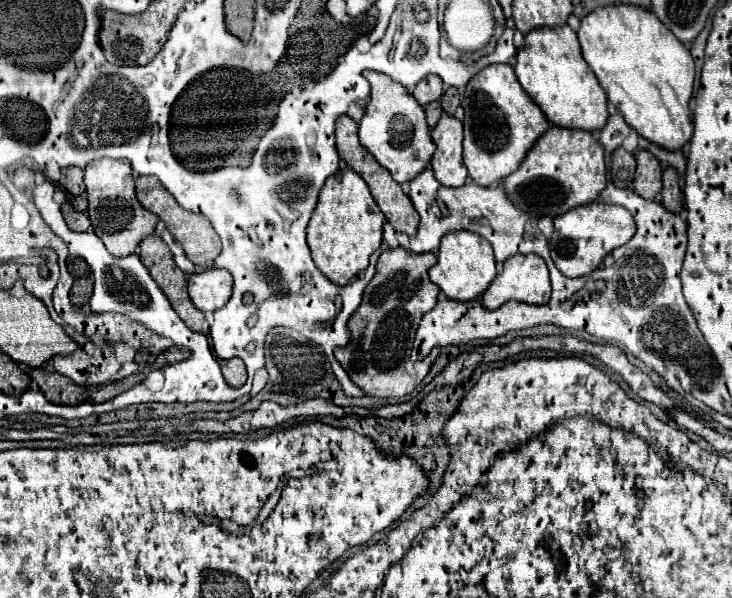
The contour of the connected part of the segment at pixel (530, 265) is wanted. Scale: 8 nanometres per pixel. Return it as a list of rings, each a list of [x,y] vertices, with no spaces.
[[[515,254],[503,262],[501,272],[493,278],[491,286],[481,294],[481,304],[487,310],[495,310],[509,300],[521,300],[527,304],[547,304],[549,296],[551,296],[551,284],[549,284],[549,272],[545,262],[535,254],[527,254],[527,256]]]

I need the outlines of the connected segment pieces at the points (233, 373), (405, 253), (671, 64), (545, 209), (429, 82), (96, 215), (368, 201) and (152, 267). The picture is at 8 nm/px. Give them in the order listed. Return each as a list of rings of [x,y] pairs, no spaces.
[[[241,358],[237,360],[221,360],[221,372],[223,378],[227,380],[227,384],[231,386],[243,386],[243,382],[247,380],[247,372],[245,372],[245,364]]]
[[[389,248],[381,252],[377,272],[365,286],[357,312],[347,322],[351,338],[345,346],[335,348],[335,358],[365,394],[377,398],[401,398],[411,394],[439,356],[439,352],[433,350],[423,360],[411,358],[417,324],[437,302],[439,288],[427,276],[427,270],[435,262],[437,258],[433,254],[413,254],[405,248]]]
[[[615,4],[615,6],[599,6],[587,16],[581,18],[581,26],[577,30],[579,44],[583,46],[583,58],[589,68],[595,72],[601,88],[605,90],[609,102],[621,110],[625,122],[637,130],[637,134],[645,136],[651,142],[659,142],[659,146],[667,146],[667,150],[675,150],[675,146],[683,146],[691,138],[693,122],[689,100],[693,94],[695,80],[695,64],[689,50],[659,22],[659,18],[647,10],[633,4]]]
[[[551,126],[533,148],[527,152],[521,166],[503,178],[505,194],[529,216],[557,216],[573,206],[589,204],[599,198],[599,192],[605,188],[605,158],[603,146],[587,130]]]
[[[425,76],[413,90],[413,96],[419,104],[427,106],[433,100],[439,100],[443,94],[443,80],[439,80],[437,76]]]
[[[101,158],[85,166],[85,186],[89,200],[89,218],[95,234],[103,240],[105,248],[111,250],[113,256],[129,256],[135,252],[137,244],[155,232],[157,216],[145,210],[135,198],[135,184],[131,176],[131,166],[127,160],[111,160]]]
[[[339,170],[329,176],[319,192],[317,206],[307,226],[307,244],[315,266],[335,284],[347,284],[369,264],[369,256],[383,238],[385,216],[373,200],[365,180],[353,170]]]
[[[149,236],[139,244],[139,256],[141,262],[147,266],[151,278],[157,282],[157,286],[163,290],[163,294],[169,298],[173,310],[179,314],[179,318],[197,332],[207,334],[209,324],[201,310],[197,310],[187,294],[187,280],[183,270],[173,262],[173,256],[167,248],[167,244],[157,236]]]

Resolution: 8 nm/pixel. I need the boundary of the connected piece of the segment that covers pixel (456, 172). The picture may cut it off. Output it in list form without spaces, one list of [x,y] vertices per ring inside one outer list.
[[[443,114],[437,126],[433,128],[433,142],[437,150],[431,158],[431,168],[435,178],[443,186],[461,186],[467,178],[467,168],[461,160],[461,140],[463,140],[463,126],[455,116]]]

